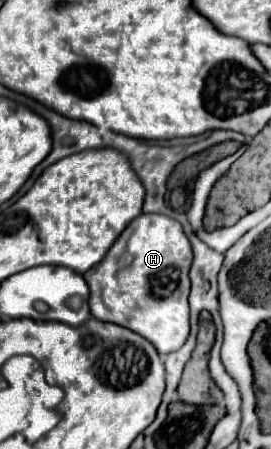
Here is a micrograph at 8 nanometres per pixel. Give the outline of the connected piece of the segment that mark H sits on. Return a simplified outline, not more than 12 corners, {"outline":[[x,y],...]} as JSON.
{"outline":[[137,216],[85,280],[157,352],[189,336],[191,242]]}

